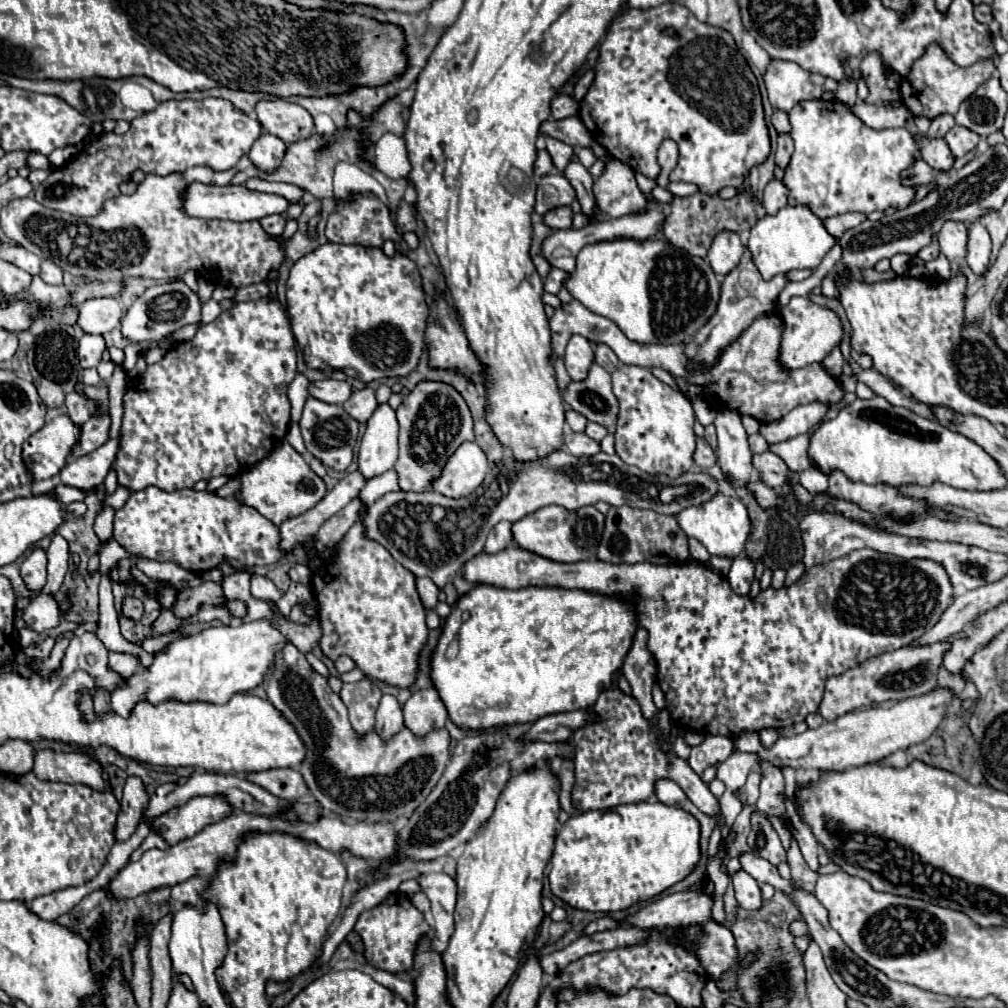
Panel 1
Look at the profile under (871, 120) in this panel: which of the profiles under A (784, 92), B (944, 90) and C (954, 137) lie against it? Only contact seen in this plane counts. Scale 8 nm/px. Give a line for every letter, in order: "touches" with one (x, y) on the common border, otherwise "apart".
A: apart
B: touches (907, 108)
C: apart

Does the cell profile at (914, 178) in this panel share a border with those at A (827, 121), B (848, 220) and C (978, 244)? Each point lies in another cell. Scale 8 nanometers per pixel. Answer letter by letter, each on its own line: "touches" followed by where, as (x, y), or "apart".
A: touches (903, 170)
B: apart
C: apart

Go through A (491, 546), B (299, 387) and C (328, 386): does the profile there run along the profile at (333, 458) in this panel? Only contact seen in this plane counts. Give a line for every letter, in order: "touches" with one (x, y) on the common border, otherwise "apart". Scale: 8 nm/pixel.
A: apart
B: touches (302, 409)
C: touches (324, 401)

